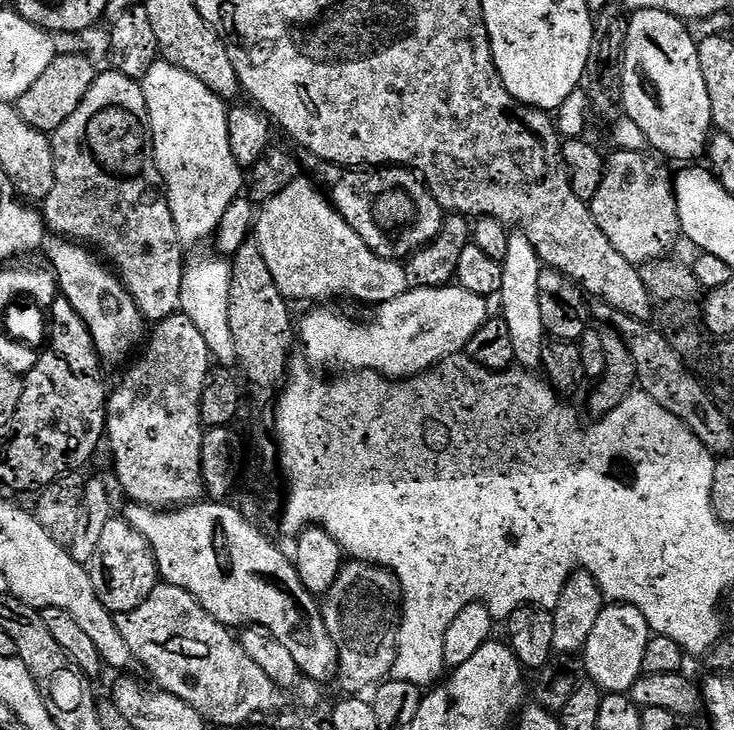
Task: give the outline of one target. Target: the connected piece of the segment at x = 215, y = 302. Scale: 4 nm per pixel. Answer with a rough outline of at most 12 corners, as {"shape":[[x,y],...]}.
{"shape":[[192,255],[181,313],[213,357],[236,359],[227,259]]}

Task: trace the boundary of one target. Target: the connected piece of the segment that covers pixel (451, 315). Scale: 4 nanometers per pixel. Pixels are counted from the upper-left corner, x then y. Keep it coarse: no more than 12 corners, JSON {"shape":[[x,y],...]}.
{"shape":[[413,288],[372,320],[298,320],[313,369],[419,376],[463,353],[489,301]]}

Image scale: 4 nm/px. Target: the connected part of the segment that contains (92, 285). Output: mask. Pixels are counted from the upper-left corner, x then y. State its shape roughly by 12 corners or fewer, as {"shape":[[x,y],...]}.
{"shape":[[67,238],[48,244],[63,299],[105,365],[141,347],[146,321],[120,277]]}

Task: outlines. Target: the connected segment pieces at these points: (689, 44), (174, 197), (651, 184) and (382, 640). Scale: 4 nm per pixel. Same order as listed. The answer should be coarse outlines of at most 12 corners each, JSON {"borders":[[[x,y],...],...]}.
{"borders":[[[631,13],[623,115],[692,162],[714,132],[697,37]],[[167,62],[143,78],[180,243],[216,236],[245,173],[229,105]],[[613,151],[590,201],[634,265],[682,240],[676,190],[644,152]],[[349,559],[319,610],[338,684],[360,694],[391,673],[398,585]]]}

